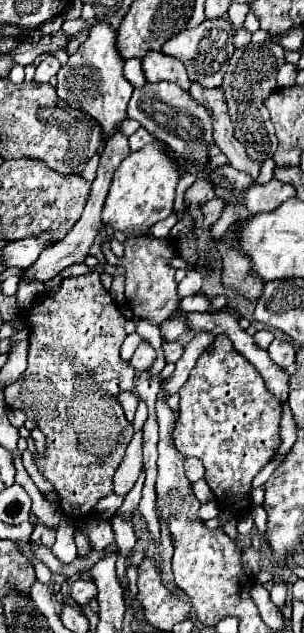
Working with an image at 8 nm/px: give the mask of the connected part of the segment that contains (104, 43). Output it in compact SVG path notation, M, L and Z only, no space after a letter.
M95 22L89 30L89 38L81 44L81 48L69 56L67 68L57 72L57 96L69 106L89 114L101 126L103 142L119 132L121 122L127 118L127 104L133 92L133 86L123 76L123 60L115 48L115 30L109 24Z

